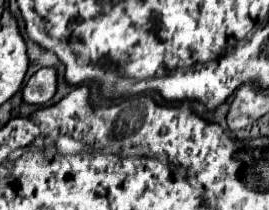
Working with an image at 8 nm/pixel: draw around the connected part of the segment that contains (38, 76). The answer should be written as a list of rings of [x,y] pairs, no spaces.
[[[41,68],[25,84],[25,88],[21,90],[21,98],[27,104],[45,104],[55,94],[55,86],[57,86],[55,70]]]

